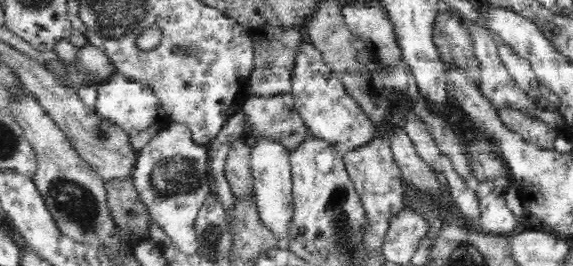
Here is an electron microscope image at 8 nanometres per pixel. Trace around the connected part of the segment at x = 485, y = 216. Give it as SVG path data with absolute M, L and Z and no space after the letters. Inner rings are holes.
M495 179L479 182L477 197L480 205L479 230L485 234L509 235L515 227L519 227L519 218L511 212L505 203L505 189L501 191L501 185L507 185L510 179Z

